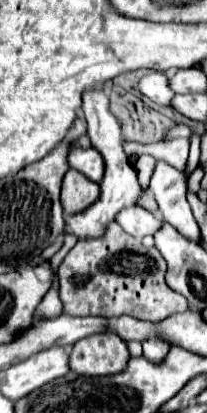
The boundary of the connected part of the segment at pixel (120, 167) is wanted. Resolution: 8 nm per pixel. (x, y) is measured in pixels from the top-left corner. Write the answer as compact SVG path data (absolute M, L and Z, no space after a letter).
M95 87L95 89L89 89L85 95L83 95L83 115L87 119L87 135L91 137L91 143L93 147L103 155L105 159L105 177L103 181L99 183L101 185L101 197L95 205L91 205L89 209L85 209L83 213L77 213L73 217L67 217L65 221L65 229L63 229L63 235L75 235L77 241L81 239L91 239L91 237L103 237L103 231L107 231L107 225L111 221L115 221L117 213L121 209L125 209L127 205L137 205L139 199L147 193L141 185L139 185L139 179L135 177L135 169L133 165L129 163L121 143L123 143L123 137L121 137L121 127L119 127L119 121L115 119L115 115L109 111L109 99L107 95L103 93L101 87Z

